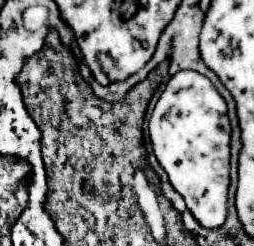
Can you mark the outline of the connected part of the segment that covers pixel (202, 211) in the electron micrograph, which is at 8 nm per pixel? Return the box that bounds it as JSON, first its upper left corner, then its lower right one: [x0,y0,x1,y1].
[150,71,230,229]

